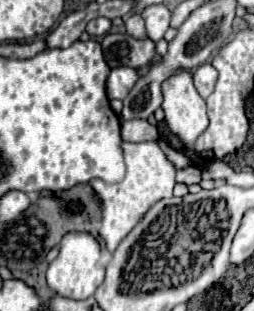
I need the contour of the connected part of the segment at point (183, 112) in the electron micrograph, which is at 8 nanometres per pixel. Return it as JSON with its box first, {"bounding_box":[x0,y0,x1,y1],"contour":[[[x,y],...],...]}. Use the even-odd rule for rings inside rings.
{"bounding_box":[163,72,209,148],"contour":[[[179,72],[163,84],[163,110],[169,130],[191,148],[209,126],[205,100],[193,88],[189,72]]]}

